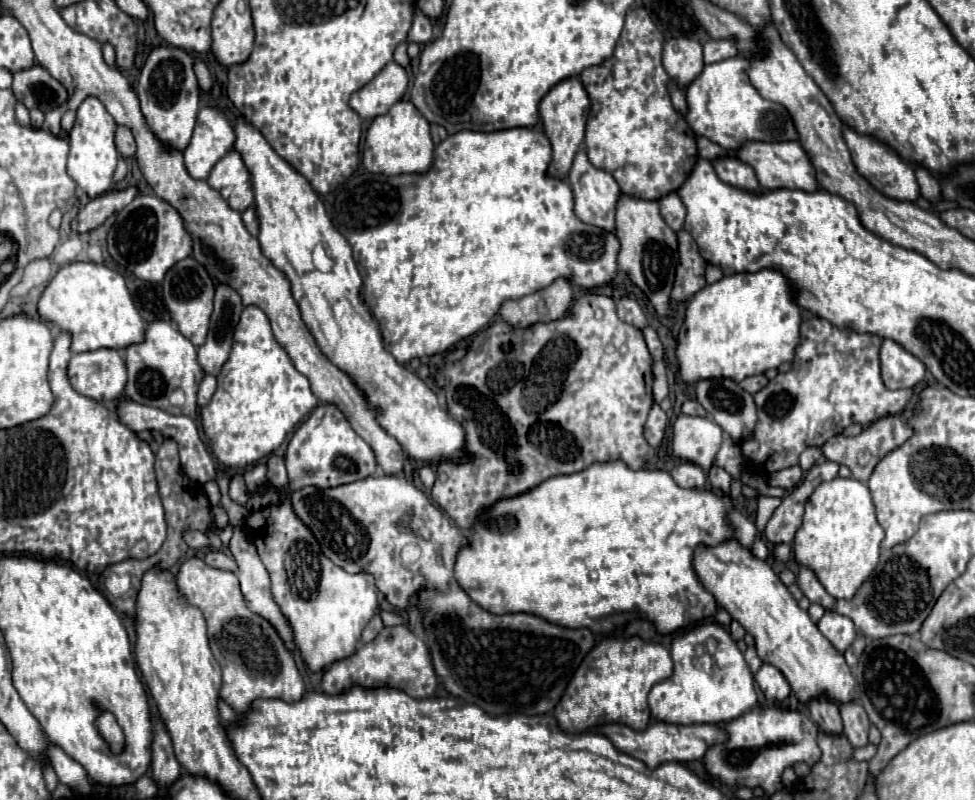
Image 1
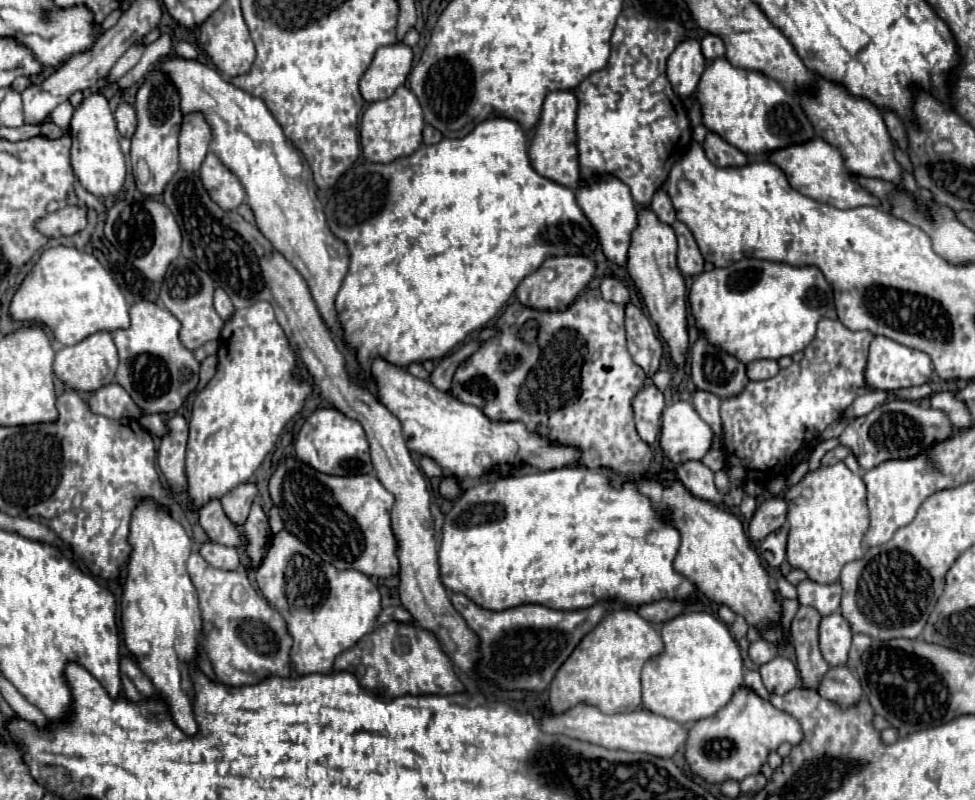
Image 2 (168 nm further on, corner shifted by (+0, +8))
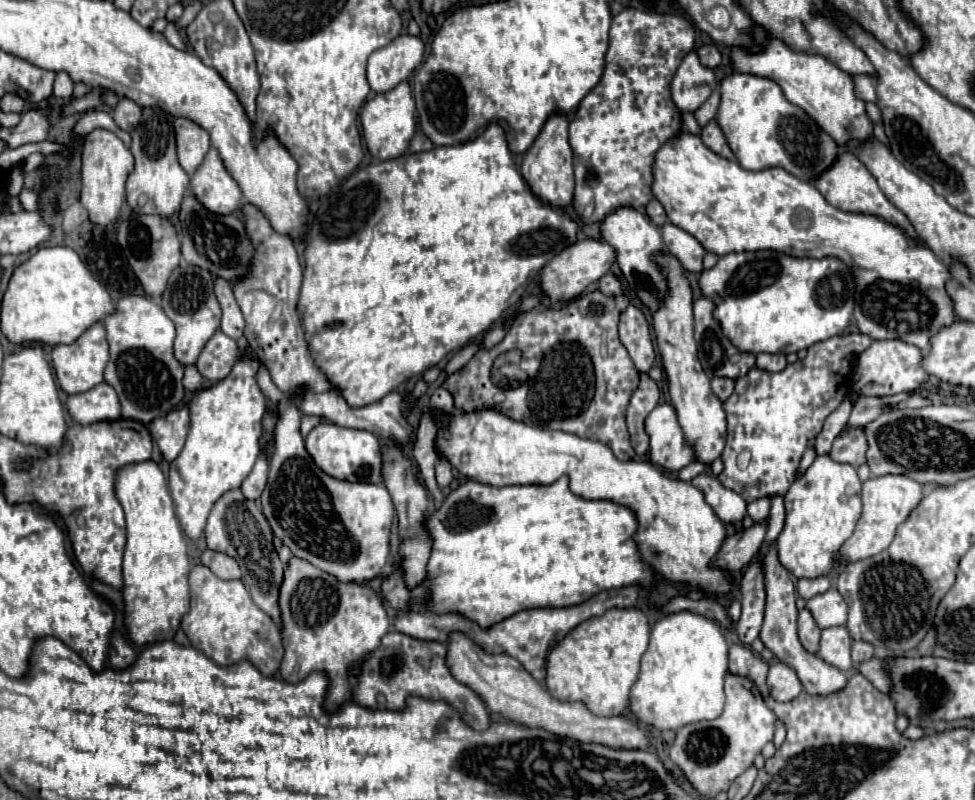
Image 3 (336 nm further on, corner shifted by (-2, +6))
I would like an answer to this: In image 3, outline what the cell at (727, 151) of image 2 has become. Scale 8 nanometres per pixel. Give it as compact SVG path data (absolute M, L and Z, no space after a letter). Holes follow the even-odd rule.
M711 120L705 128L701 128L701 140L703 140L703 144L705 144L707 148L711 148L715 154L719 154L719 156L723 156L723 158L729 158L729 160L735 160L735 156L733 156L729 144L727 144L727 140L725 140L725 136L723 136L717 120Z

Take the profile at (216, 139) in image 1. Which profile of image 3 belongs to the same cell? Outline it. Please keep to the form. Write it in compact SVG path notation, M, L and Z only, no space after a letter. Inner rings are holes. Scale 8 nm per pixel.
M175 118L173 128L177 138L179 164L191 176L197 170L197 166L203 162L203 156L209 150L209 134L187 118Z

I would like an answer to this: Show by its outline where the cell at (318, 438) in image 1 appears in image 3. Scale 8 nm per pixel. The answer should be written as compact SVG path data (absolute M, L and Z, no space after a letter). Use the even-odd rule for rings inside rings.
M323 422L317 428L311 430L311 434L305 438L307 452L315 460L315 464L329 476L337 480L349 480L349 482L369 482L379 484L383 480L381 468L381 444L375 434L369 434L367 430L351 430L343 428L331 422Z

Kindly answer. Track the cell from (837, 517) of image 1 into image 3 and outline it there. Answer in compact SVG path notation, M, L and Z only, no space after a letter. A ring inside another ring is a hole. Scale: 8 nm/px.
M829 454L817 456L815 462L791 484L789 492L785 494L785 526L777 538L779 562L795 578L817 578L829 574L833 570L833 554L853 534L859 516L861 516L861 480L857 476L857 470L851 464L833 462Z

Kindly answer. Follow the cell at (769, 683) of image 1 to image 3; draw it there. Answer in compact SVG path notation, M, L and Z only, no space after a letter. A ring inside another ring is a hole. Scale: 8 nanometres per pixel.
M777 662L769 668L769 676L767 676L767 686L771 696L777 702L789 702L793 698L797 698L797 694L801 694L803 686L795 674L793 668L789 668L783 662Z

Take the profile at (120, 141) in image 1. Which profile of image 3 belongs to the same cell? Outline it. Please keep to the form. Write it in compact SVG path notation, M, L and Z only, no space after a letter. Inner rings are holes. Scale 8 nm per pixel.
M121 98L113 108L113 120L119 128L131 132L141 120L141 106L129 98Z

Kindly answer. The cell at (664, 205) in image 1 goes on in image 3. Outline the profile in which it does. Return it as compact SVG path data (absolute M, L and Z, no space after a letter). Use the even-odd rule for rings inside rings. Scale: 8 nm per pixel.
M655 198L645 206L645 212L647 212L647 216L651 218L651 222L653 222L655 226L661 226L661 224L665 224L665 222L667 222L665 210L663 210L663 206L661 206Z

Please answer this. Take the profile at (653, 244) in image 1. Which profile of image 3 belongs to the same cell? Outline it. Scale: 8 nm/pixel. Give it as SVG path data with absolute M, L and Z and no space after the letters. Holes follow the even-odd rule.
M669 252L657 256L669 282L669 296L665 304L653 314L653 328L657 336L657 348L663 358L663 368L669 382L671 406L677 412L681 428L685 430L685 442L697 450L697 462L711 466L725 448L725 412L721 400L713 394L709 378L697 360L697 346L693 338L693 296L687 278L681 272L681 264Z

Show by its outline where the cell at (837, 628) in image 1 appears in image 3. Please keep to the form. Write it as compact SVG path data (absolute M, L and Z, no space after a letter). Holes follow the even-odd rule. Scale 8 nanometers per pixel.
M845 626L825 628L821 632L821 644L817 650L817 656L823 658L827 664L847 672L851 670L851 636Z

